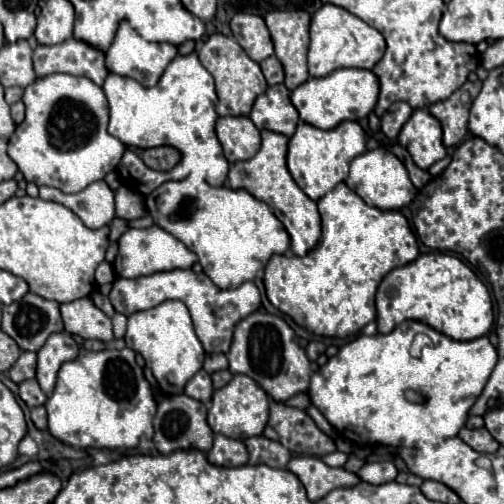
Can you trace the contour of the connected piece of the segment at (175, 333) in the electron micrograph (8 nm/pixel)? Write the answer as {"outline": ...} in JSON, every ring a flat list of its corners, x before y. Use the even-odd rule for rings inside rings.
{"outline":[[168,300,156,308,128,316,128,330,124,338,128,348,140,352,144,360,150,362,150,370,158,382,158,388,166,396,184,392,190,376,194,376,202,368,204,348,194,332,188,308,178,300]]}

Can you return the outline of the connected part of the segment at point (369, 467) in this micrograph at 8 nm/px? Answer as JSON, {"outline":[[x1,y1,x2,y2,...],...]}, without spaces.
{"outline":[[384,460,384,462,368,462,358,472,358,476,364,482,370,482,370,484,386,484,386,482,392,482,396,478,396,474,398,474,398,470,396,470,394,462,390,462,390,460]]}

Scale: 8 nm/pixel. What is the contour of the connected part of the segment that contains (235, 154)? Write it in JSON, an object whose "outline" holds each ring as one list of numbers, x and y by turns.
{"outline":[[248,116,218,118,216,134,228,162,248,160,260,148,260,130]]}

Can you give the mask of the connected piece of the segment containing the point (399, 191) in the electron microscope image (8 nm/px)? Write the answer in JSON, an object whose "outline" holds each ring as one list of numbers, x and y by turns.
{"outline":[[376,148,376,150,368,150,362,156,354,158,350,164,350,174,346,184,358,194,362,196,368,204,380,208,380,210,398,210,408,206,414,196,416,196,416,188,410,182,408,170,404,168,404,164,386,148]]}

